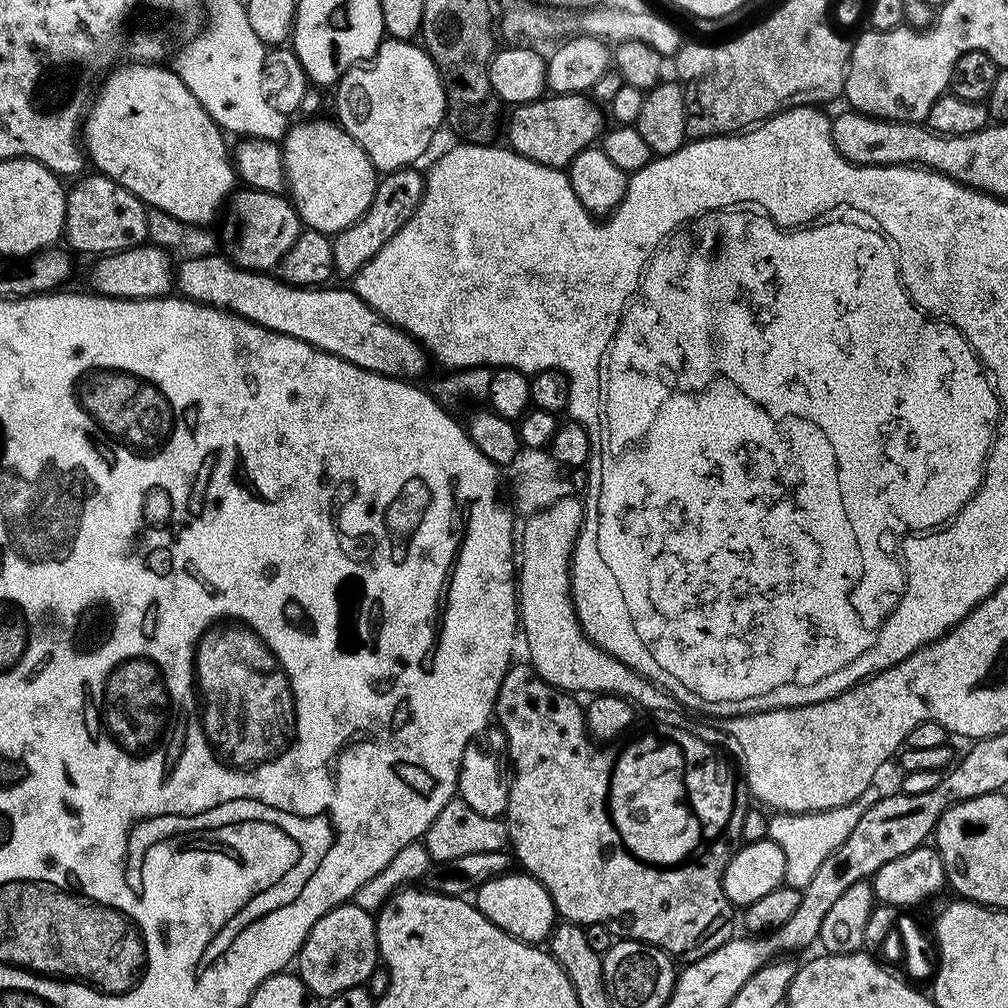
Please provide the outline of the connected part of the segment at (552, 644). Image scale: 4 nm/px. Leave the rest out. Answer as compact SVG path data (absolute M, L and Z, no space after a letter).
M561 498L552 512L544 512L544 516L536 516L536 520L528 524L528 536L522 549L524 565L518 569L518 624L522 629L523 643L524 640L528 643L527 659L546 683L571 694L599 694L609 691L613 659L584 635L572 601L572 552L583 524L583 503L568 498Z

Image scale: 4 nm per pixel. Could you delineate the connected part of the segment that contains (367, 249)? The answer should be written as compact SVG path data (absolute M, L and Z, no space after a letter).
M409 166L381 175L368 209L349 228L335 233L332 245L334 246L334 266L337 277L355 278L362 270L362 266L366 266L366 262L370 262L370 258L374 258L378 250L382 250L382 246L386 246L386 242L390 242L390 238L394 238L394 234L398 234L398 230L406 226L406 222L410 222L410 218L418 210L424 197L426 176L418 169L419 167Z

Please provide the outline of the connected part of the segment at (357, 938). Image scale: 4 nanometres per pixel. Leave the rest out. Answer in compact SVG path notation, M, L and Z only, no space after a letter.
M345 902L322 914L300 948L299 964L300 980L317 998L331 998L351 987L367 985L376 964L378 968L376 916L354 902Z

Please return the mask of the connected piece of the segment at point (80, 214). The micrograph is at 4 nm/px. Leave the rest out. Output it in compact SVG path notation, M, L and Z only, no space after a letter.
M83 175L73 183L77 183L73 188L67 189L66 216L84 232L100 232L104 240L80 240L76 244L77 250L107 254L120 251L121 242L127 242L129 245L145 243L148 234L148 221L144 213L146 205L137 196L126 191L122 185L113 182L109 176L88 175Z

